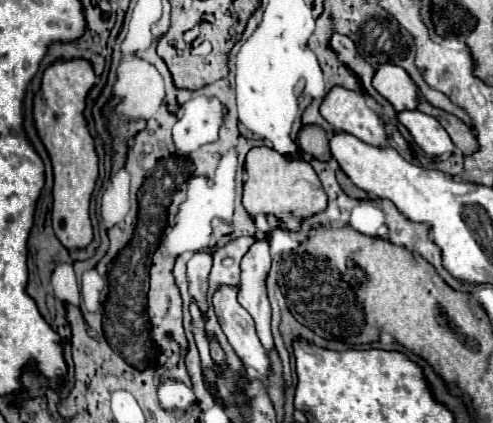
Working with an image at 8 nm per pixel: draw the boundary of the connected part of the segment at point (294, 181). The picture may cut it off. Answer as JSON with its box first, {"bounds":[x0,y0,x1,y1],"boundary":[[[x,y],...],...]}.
{"bounds":[243,147,327,231],"boundary":[[[255,147],[247,153],[245,173],[243,205],[253,221],[259,215],[273,215],[281,229],[299,231],[305,219],[327,209],[327,193],[313,167],[301,155],[285,157],[269,147]]]}

